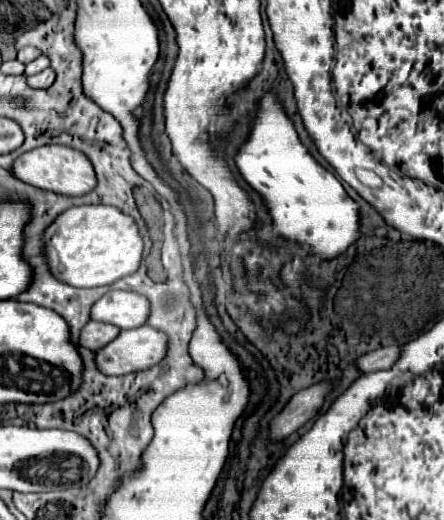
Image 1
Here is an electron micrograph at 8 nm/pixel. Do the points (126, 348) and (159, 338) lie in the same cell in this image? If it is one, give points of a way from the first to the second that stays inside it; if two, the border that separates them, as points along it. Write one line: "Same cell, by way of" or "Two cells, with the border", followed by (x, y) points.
Same cell, by way of (131, 349)

